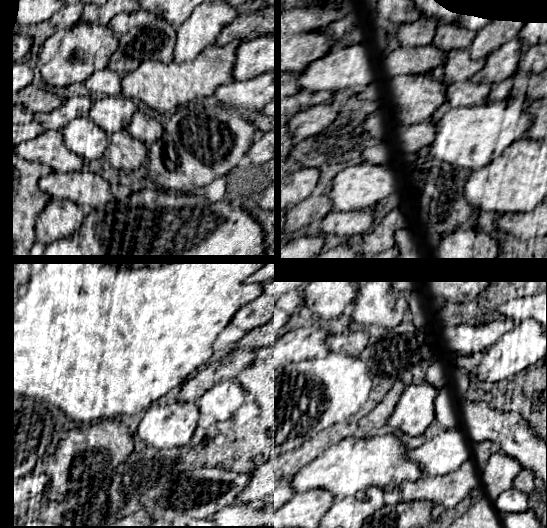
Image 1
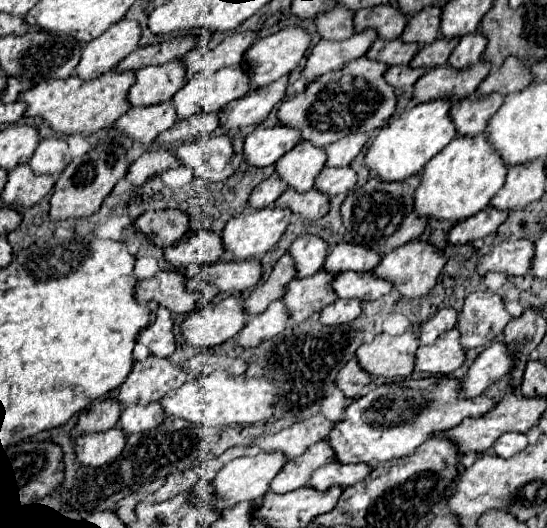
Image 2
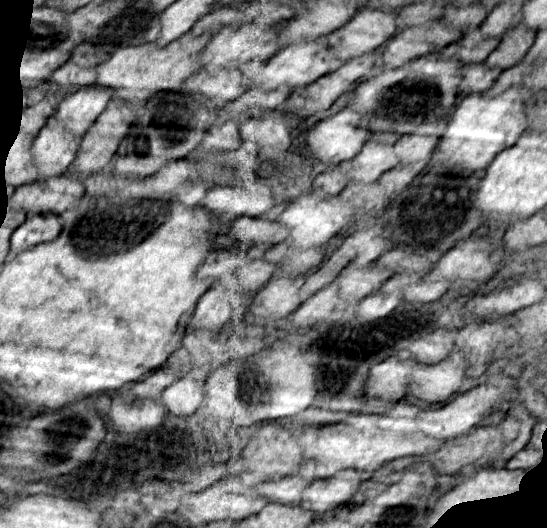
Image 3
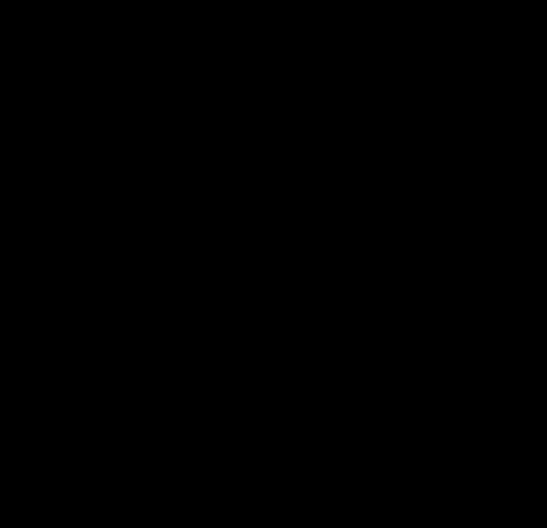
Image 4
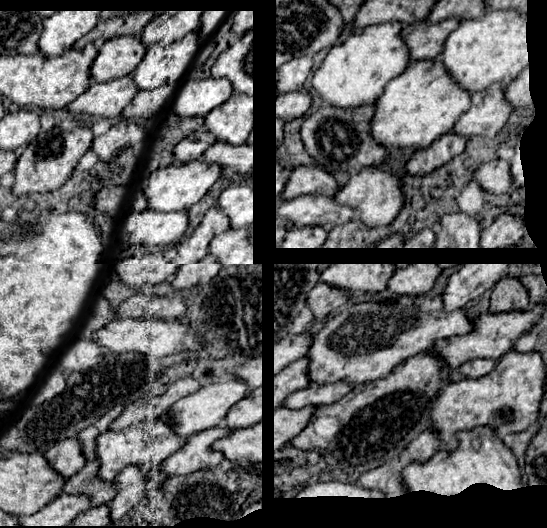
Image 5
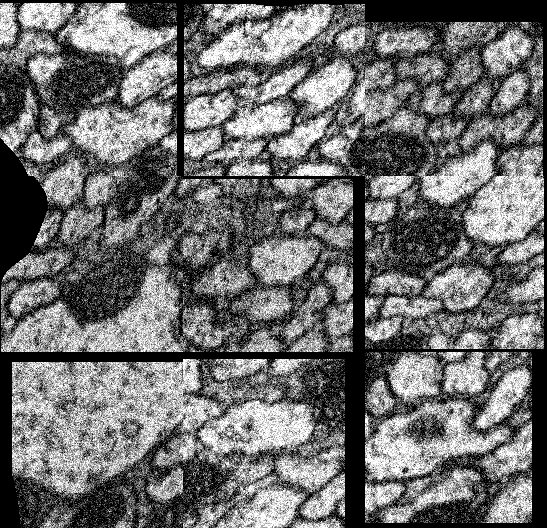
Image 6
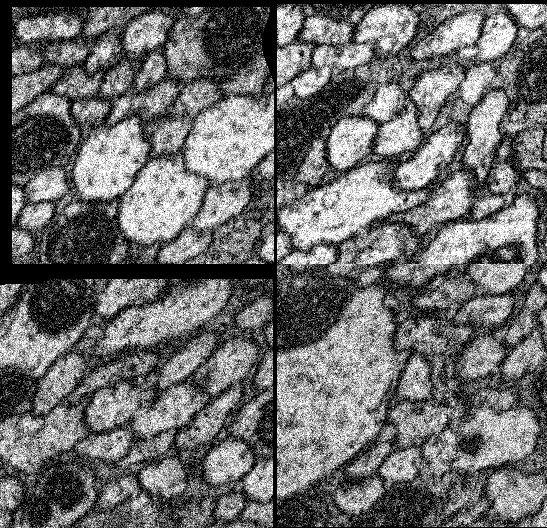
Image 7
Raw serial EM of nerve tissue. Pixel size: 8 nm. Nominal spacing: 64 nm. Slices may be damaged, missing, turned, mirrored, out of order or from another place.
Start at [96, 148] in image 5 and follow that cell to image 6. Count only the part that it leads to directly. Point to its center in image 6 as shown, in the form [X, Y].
[183, 183]

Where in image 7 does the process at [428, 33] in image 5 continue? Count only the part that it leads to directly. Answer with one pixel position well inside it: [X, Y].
[168, 135]

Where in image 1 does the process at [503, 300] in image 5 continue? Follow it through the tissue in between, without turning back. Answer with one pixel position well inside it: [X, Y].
[526, 483]

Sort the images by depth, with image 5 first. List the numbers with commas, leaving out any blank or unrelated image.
5, 2, 6, 7, 3, 1

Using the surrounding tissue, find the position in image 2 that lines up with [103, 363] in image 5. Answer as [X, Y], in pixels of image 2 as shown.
[159, 430]

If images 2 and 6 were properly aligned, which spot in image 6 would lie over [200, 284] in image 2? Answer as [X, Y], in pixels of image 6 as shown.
[223, 324]

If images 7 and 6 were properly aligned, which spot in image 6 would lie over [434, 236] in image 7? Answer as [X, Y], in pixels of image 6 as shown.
[492, 488]

